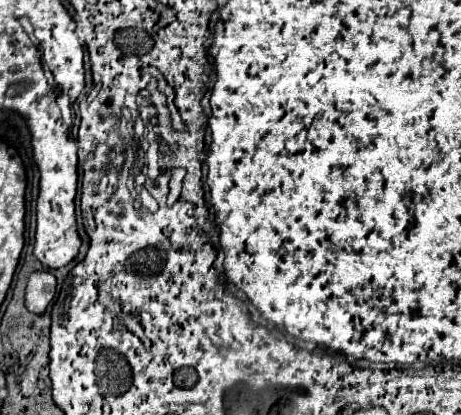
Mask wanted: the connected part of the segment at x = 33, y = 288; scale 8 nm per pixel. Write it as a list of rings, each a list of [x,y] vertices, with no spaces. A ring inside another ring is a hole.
[[[37,270],[29,276],[27,282],[27,294],[25,294],[25,306],[35,312],[43,314],[51,298],[55,296],[55,276],[49,270]]]

